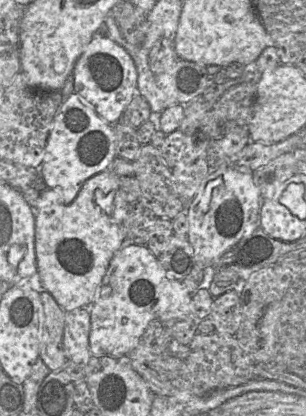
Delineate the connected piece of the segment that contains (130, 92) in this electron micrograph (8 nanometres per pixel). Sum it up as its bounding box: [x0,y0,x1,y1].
[72,37,137,125]

